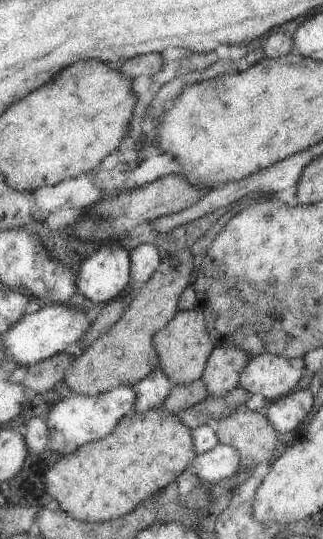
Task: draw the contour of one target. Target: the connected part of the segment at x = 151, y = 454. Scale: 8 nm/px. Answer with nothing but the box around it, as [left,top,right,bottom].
[45,407,196,522]

